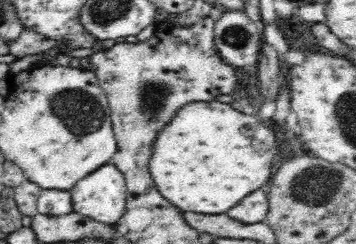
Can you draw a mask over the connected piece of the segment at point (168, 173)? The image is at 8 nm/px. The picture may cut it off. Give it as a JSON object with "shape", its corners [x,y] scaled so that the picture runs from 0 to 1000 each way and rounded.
{"shape":[[[612,410],[593,422],[565,414],[508,447],[497,463],[497,488],[475,512],[475,529],[463,529],[441,570],[430,635],[430,725],[463,816],[508,848],[514,865],[615,881],[671,840],[694,799],[753,758],[784,668],[778,545],[756,504],[722,488],[716,471],[660,455],[649,426]]]}

